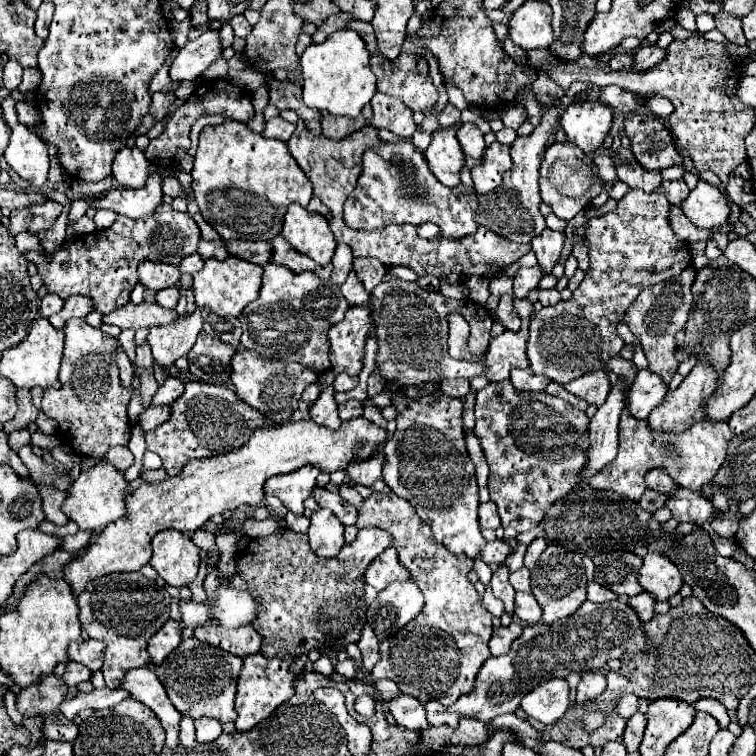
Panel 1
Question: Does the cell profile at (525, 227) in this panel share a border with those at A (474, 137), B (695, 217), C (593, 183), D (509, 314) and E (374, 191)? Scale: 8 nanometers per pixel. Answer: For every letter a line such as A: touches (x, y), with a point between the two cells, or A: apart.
A: apart
B: apart
C: touches (539, 170)
D: apart
E: touches (478, 211)

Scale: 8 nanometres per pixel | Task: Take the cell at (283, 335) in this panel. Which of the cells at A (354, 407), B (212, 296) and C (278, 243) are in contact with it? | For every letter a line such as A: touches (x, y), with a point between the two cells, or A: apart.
A: apart
B: touches (258, 293)
C: touches (290, 269)

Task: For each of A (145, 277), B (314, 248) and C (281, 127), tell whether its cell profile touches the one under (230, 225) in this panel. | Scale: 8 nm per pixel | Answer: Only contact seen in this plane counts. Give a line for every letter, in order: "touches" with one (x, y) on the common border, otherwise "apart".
A: apart
B: touches (286, 211)
C: touches (273, 138)

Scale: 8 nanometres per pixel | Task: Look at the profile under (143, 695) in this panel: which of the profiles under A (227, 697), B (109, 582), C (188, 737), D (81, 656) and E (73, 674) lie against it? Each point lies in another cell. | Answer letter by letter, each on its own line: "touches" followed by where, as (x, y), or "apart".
A: touches (166, 692)
B: touches (132, 669)
C: touches (179, 733)
D: apart
E: apart

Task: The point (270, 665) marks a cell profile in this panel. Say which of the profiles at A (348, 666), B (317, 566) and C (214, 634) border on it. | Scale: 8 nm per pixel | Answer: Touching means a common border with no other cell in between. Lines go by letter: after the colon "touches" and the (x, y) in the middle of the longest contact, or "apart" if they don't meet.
A: apart
B: touches (278, 655)
C: touches (251, 653)

